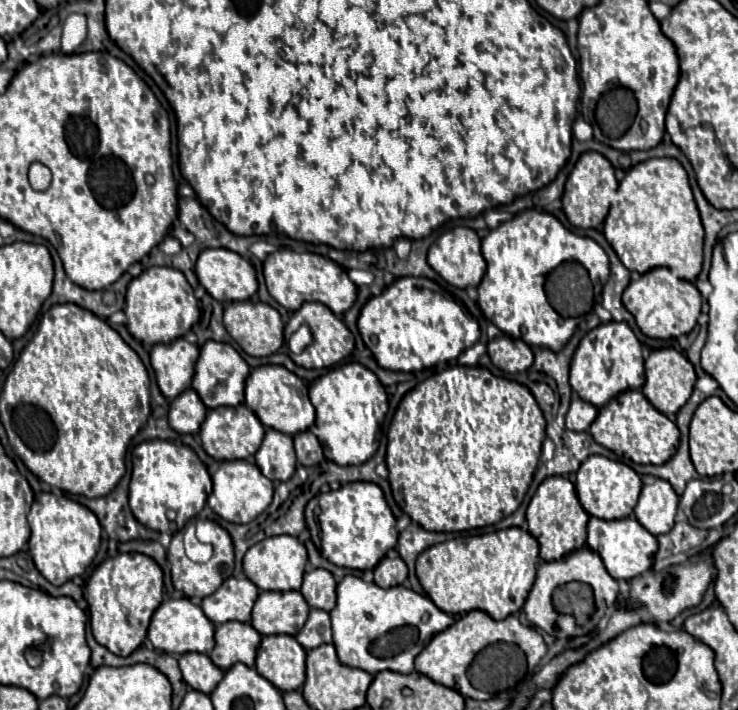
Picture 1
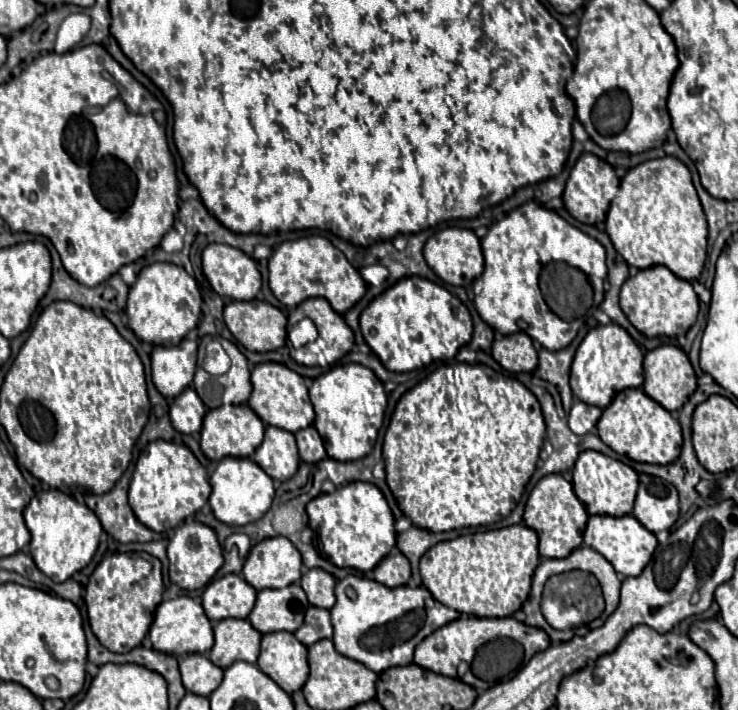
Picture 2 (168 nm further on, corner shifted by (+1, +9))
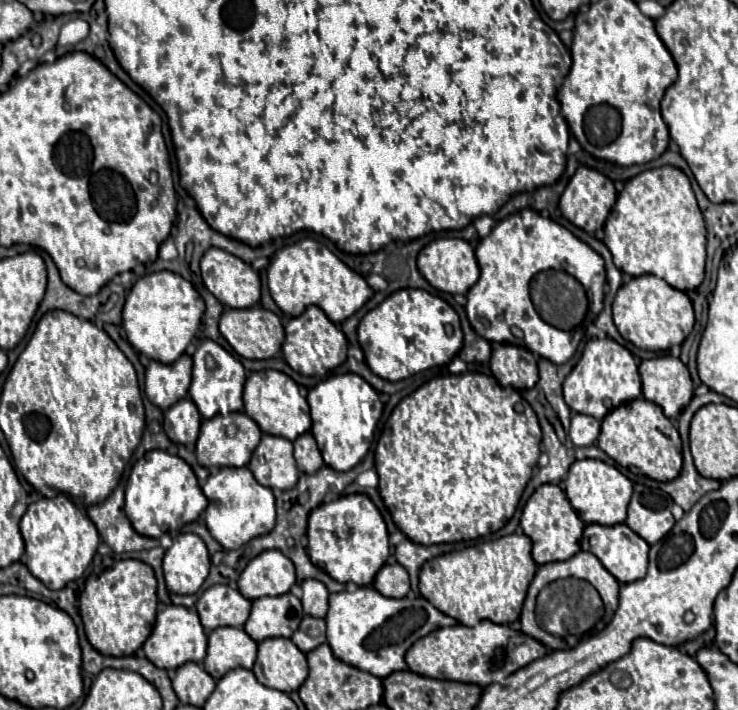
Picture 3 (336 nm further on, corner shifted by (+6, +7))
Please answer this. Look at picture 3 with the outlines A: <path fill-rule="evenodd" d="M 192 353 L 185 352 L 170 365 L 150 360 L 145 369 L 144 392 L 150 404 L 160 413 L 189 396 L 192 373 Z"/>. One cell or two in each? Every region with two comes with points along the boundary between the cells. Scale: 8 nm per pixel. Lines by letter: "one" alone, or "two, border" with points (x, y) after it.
A: one

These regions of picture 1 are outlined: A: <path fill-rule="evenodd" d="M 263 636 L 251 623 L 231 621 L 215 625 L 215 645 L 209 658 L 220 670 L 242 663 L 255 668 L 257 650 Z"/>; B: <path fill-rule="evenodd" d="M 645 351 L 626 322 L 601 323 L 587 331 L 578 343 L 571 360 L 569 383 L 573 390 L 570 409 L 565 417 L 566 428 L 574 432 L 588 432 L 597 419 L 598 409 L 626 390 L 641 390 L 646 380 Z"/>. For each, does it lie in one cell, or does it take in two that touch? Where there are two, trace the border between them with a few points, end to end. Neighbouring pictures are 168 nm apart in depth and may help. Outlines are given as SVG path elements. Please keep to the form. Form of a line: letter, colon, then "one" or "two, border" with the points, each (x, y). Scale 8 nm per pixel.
A: one
B: two, border (573, 393), (575, 392), (585, 401), (598, 408)

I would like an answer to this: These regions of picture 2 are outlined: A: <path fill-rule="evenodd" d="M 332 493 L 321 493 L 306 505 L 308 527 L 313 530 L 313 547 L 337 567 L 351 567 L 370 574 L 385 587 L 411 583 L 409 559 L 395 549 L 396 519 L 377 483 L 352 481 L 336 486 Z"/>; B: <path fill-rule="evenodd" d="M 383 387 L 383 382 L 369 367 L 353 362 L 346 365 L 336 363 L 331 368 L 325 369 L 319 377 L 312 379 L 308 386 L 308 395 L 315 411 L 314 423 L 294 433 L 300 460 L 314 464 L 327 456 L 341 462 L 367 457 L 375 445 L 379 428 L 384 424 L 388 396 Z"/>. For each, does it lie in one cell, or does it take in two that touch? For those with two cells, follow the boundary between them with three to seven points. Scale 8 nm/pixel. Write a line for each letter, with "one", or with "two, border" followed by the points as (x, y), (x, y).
A: two, border (394, 549), (371, 570), (370, 574)
B: two, border (311, 424), (316, 428), (323, 442), (325, 452), (328, 455)

